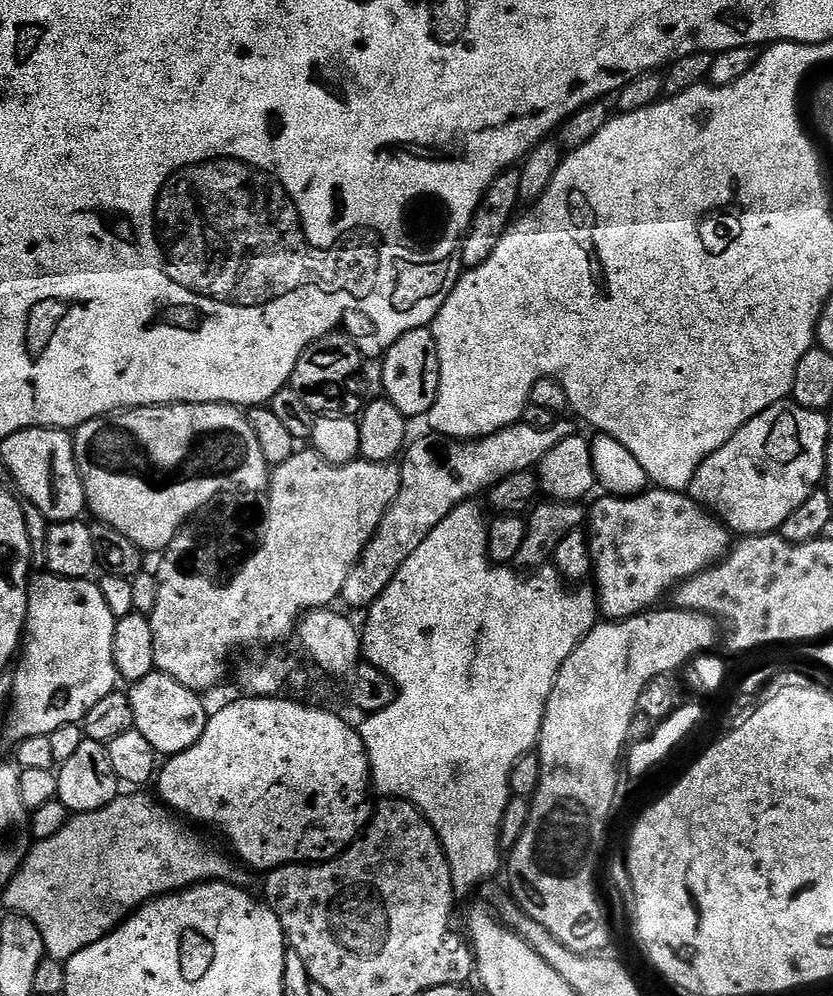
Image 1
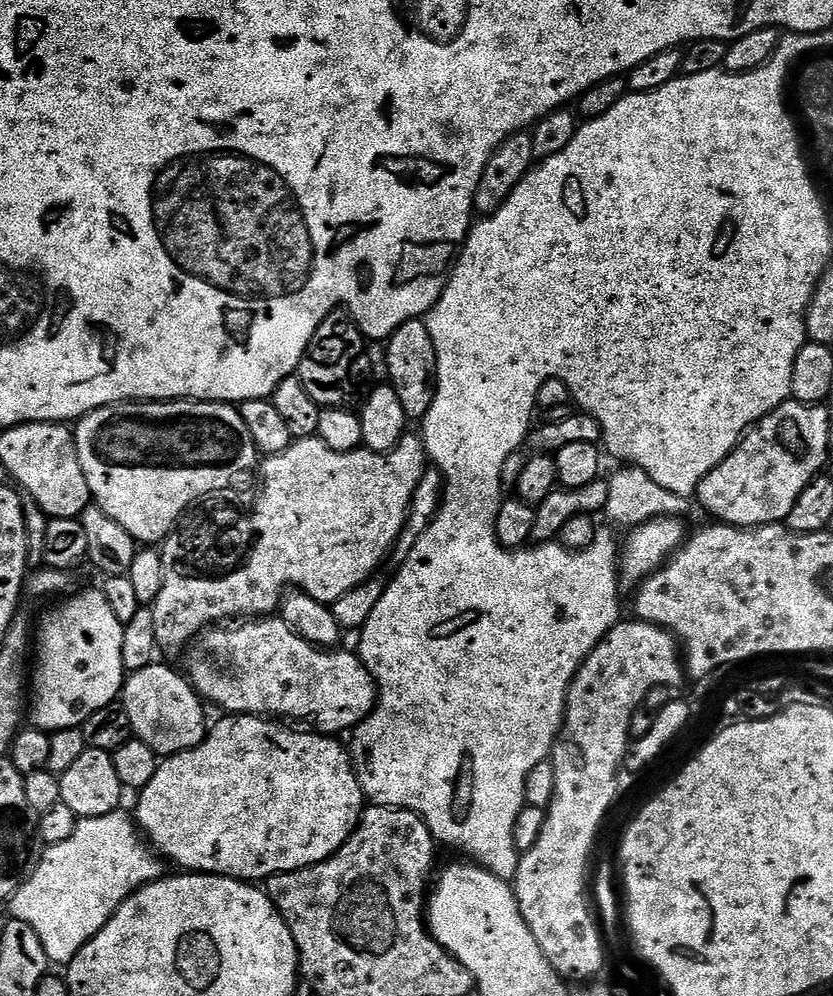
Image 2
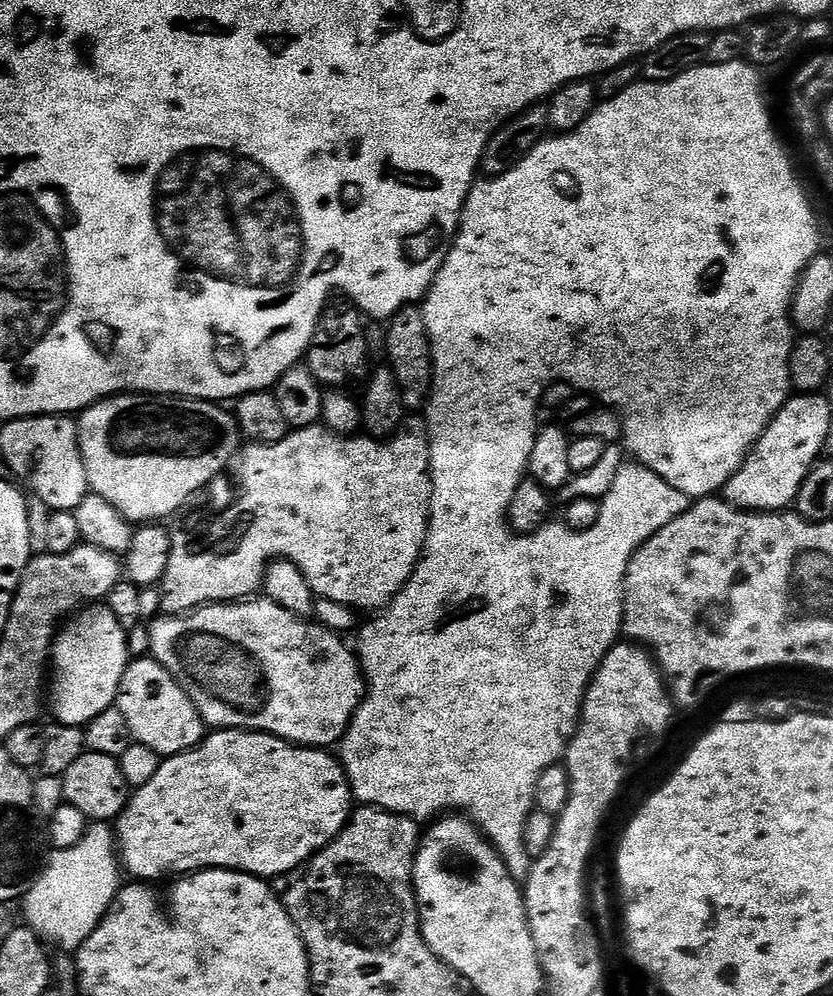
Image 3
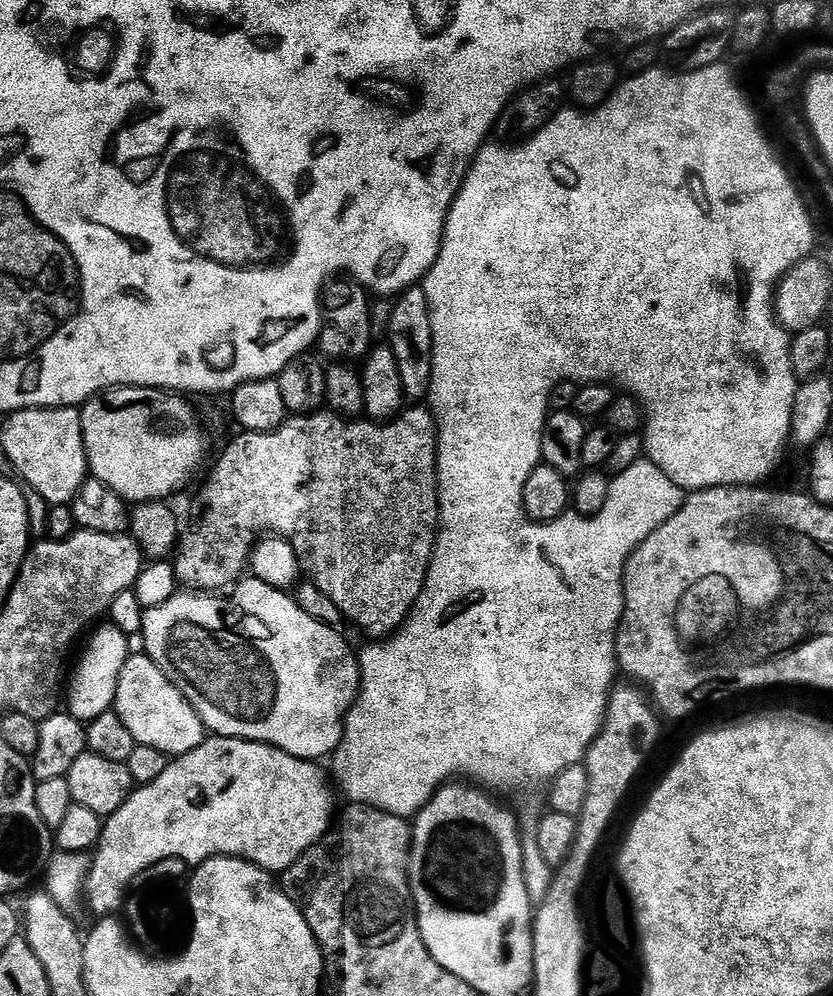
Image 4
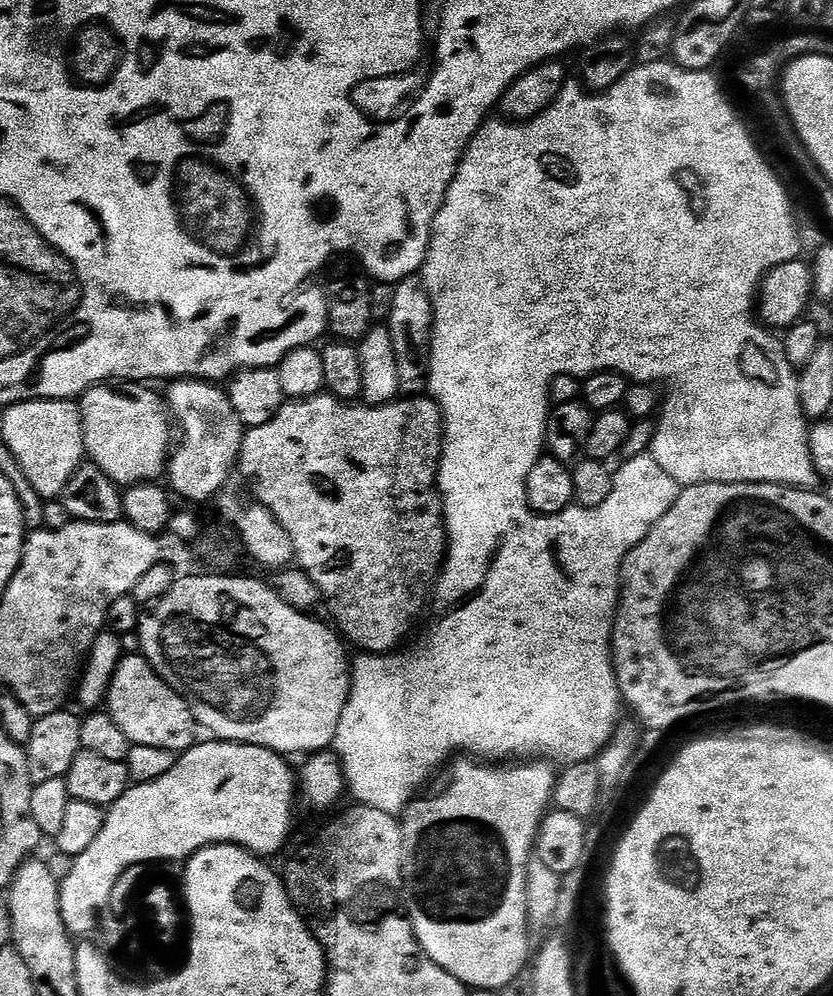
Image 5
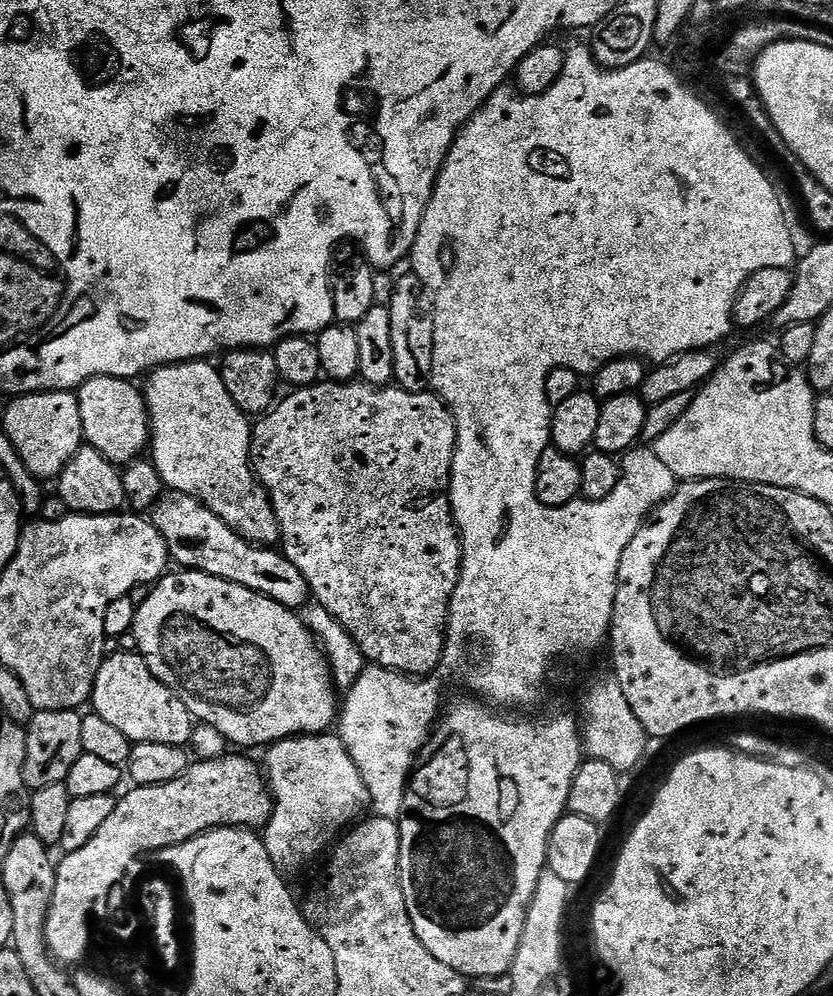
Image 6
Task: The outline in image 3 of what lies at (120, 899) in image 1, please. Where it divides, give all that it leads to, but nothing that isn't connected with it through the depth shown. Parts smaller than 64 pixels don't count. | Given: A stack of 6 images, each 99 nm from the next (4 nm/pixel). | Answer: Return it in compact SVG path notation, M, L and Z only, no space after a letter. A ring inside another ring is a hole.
M96 822L73 848L62 848L49 855L44 873L22 898L27 927L41 941L57 944L68 954L75 953L94 934L97 926L116 903L122 887L122 861L113 829L107 823Z

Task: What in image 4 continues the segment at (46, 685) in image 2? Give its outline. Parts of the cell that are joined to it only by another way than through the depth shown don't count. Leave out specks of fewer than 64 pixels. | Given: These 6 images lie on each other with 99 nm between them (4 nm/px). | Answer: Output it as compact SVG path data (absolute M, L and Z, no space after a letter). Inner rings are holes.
M111 626L99 628L97 627L87 637L88 645L85 646L76 669L73 672L71 669L70 679L66 684L66 708L75 720L85 722L93 720L98 718L98 714L106 714L115 705L118 678L122 674L122 666L126 666L130 655L128 637L122 634L122 630Z

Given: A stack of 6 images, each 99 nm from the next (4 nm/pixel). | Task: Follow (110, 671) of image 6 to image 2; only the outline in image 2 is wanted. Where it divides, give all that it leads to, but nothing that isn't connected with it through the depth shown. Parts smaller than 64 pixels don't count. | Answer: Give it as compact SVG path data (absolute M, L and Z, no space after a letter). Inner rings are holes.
M161 662L131 673L122 689L122 703L126 714L130 714L133 737L154 749L160 758L177 756L179 752L197 748L206 735L205 705L201 697L181 673L180 677L166 664Z

